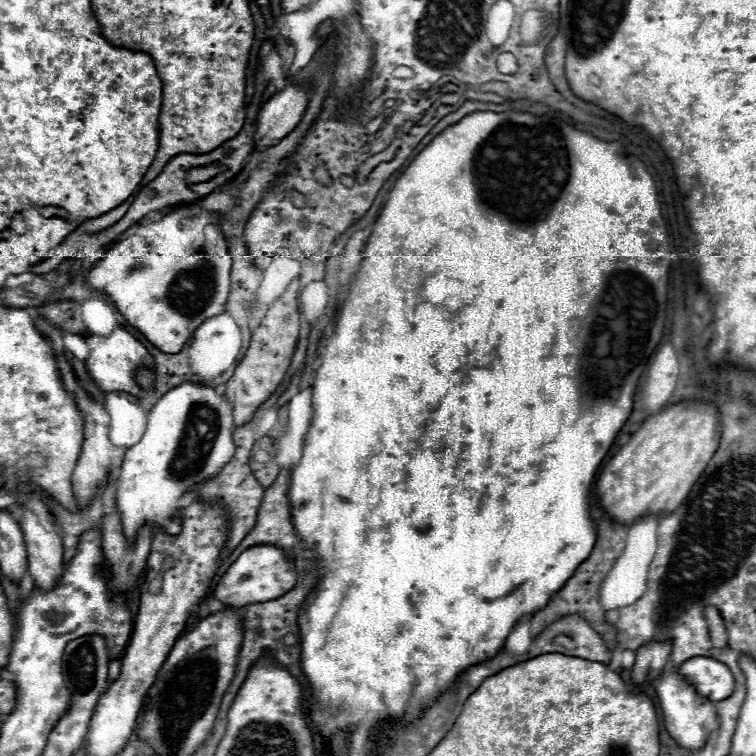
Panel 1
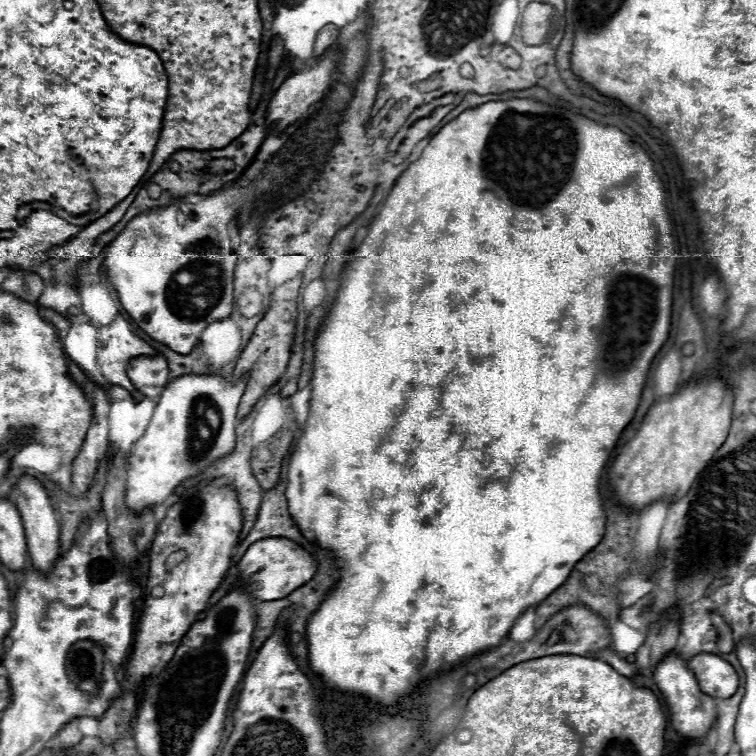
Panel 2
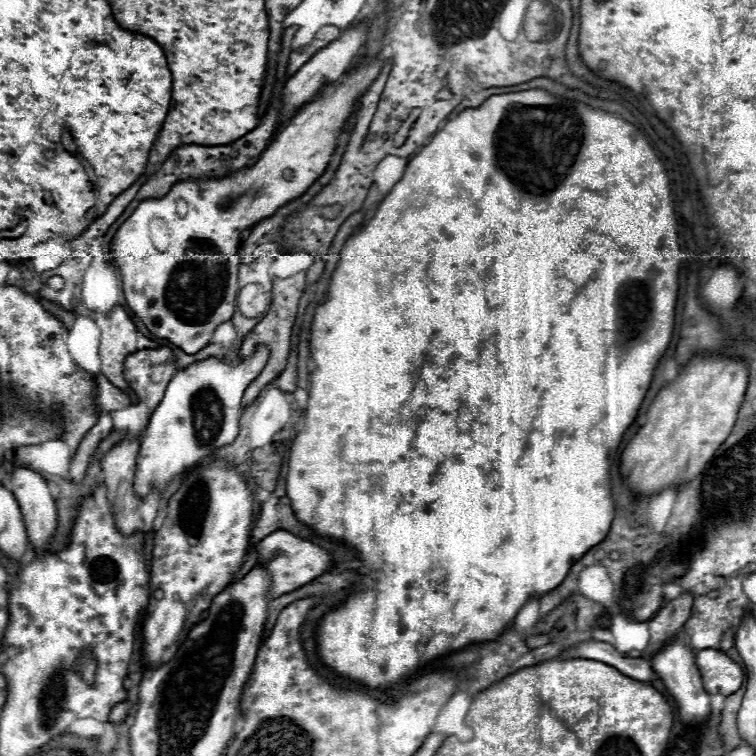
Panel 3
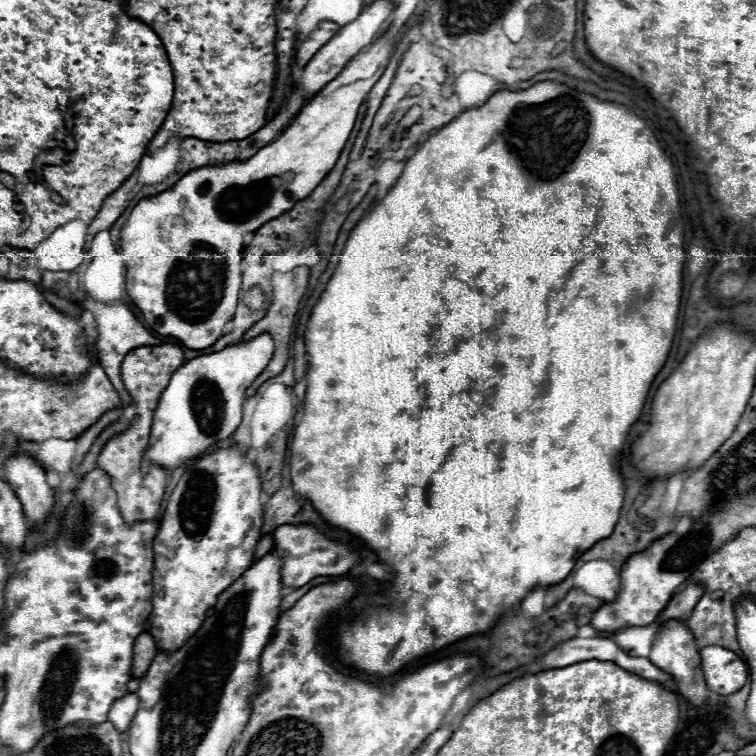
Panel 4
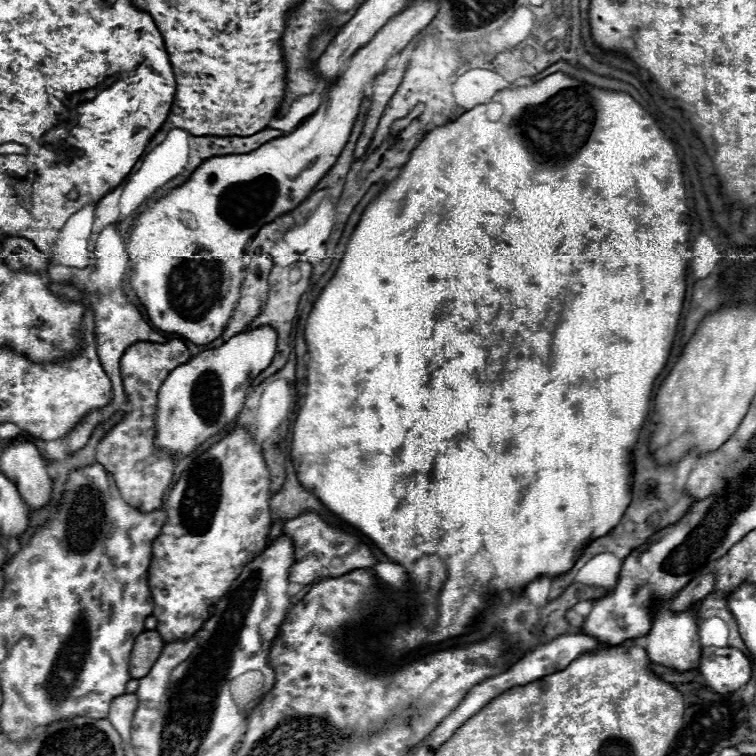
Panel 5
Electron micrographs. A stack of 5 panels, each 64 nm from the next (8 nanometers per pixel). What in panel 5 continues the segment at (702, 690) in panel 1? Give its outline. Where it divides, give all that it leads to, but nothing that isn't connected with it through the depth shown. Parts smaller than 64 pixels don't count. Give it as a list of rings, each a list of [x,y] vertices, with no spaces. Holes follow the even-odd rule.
[[[708,646],[702,650],[700,672],[714,692],[728,694],[748,684],[752,662],[736,648]]]

